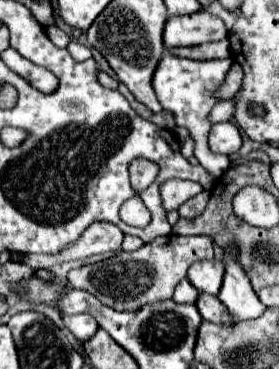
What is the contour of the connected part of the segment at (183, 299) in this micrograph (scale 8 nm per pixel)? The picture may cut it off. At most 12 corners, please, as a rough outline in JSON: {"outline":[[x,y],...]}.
{"outline":[[182,281],[174,291],[174,301],[196,303],[200,293]]}

